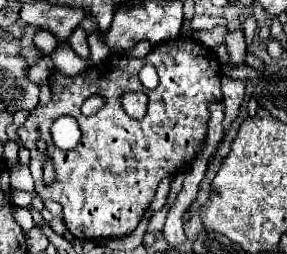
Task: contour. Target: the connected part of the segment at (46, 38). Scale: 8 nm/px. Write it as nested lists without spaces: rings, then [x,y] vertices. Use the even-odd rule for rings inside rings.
[[[38,30],[36,36],[34,36],[34,42],[40,50],[44,50],[44,54],[50,54],[52,52],[52,34],[50,32],[44,32],[44,30]]]

